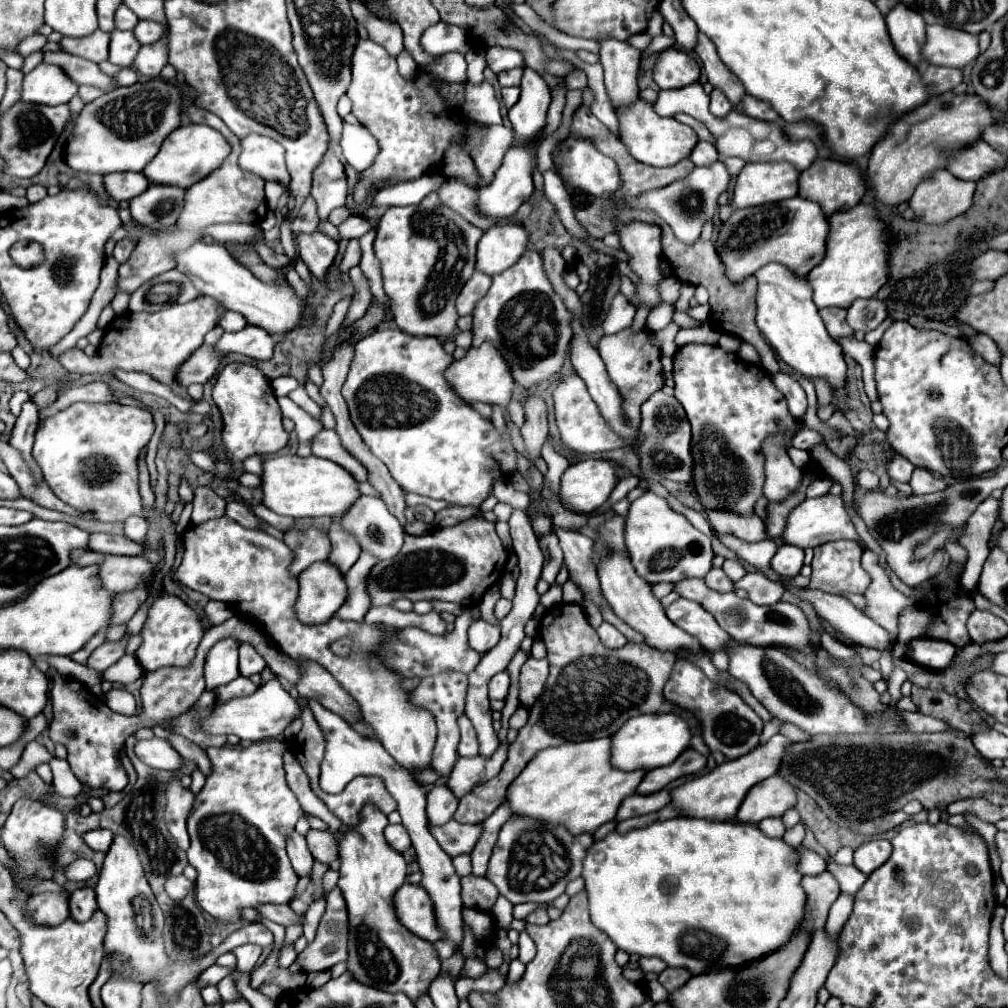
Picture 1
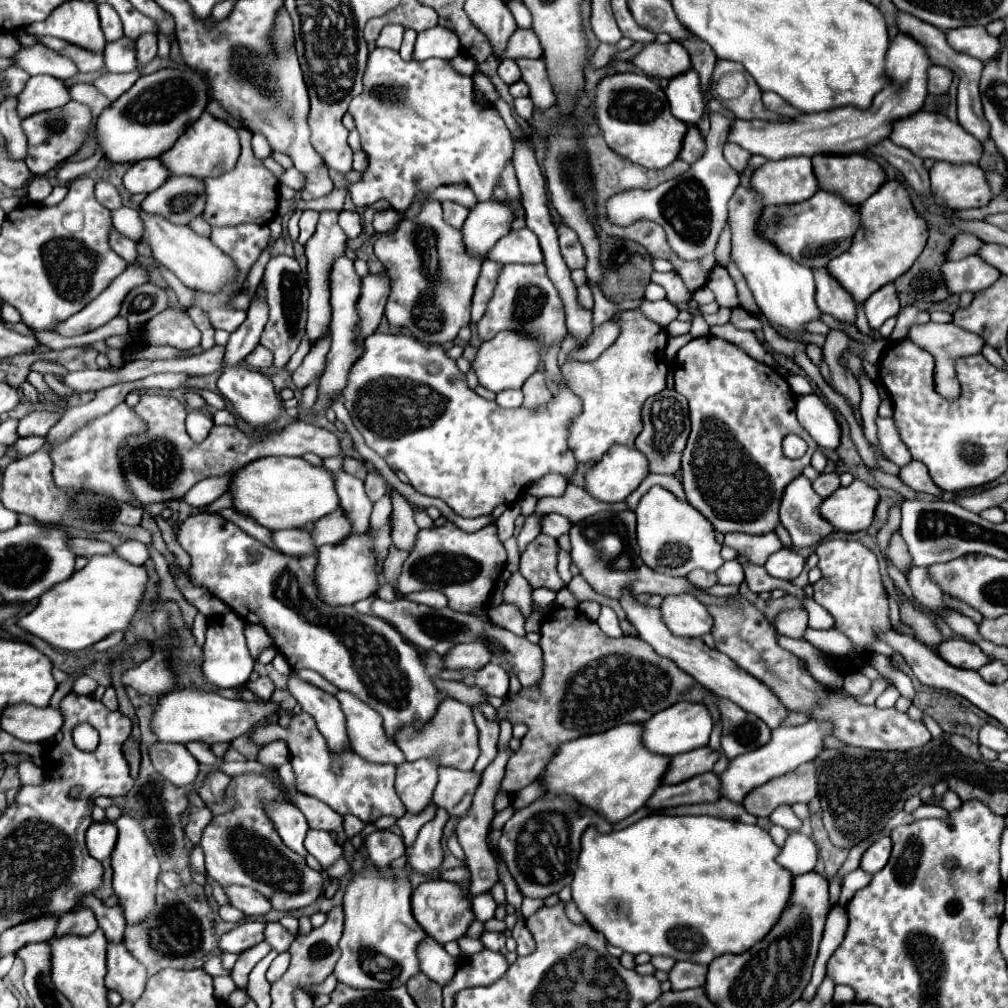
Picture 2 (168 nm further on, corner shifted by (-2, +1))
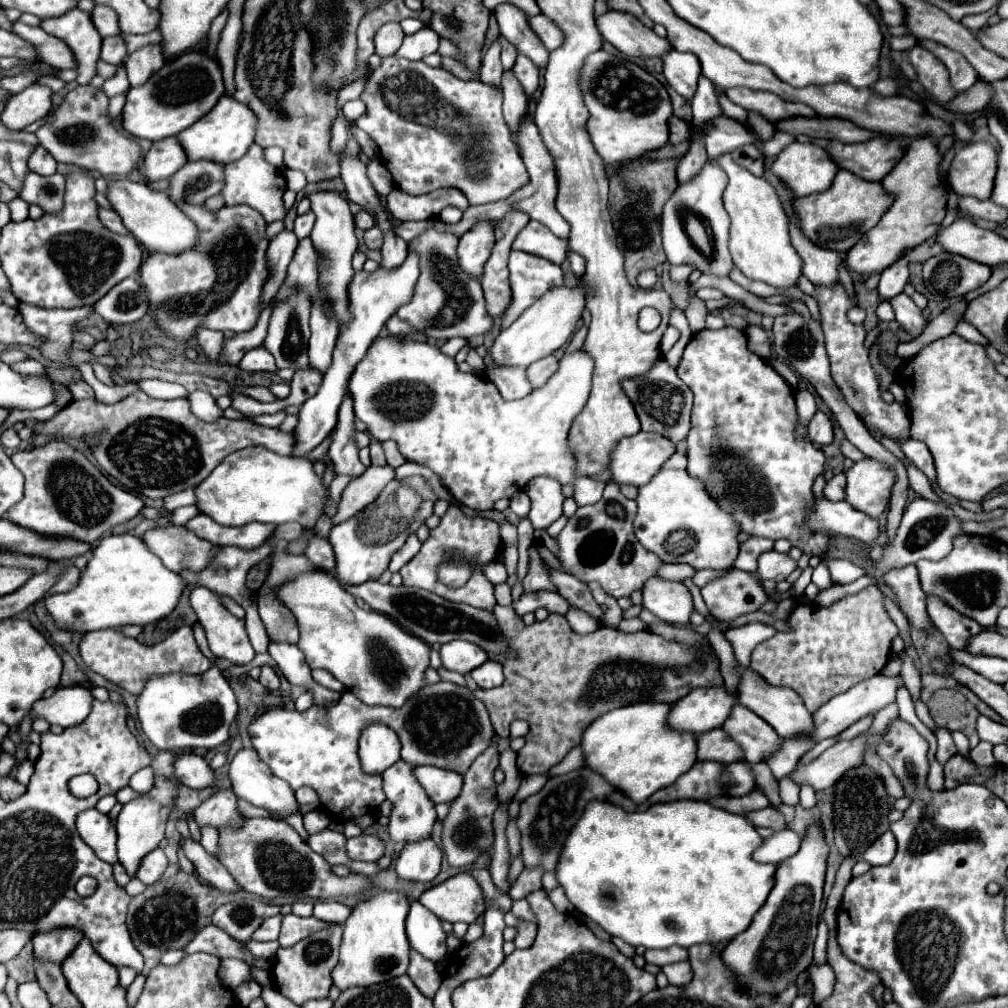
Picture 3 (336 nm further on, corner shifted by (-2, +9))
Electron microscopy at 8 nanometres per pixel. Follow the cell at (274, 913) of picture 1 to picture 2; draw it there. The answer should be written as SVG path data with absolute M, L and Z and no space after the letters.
M231 886L231 888L223 888L223 890L227 894L229 904L239 908L247 916L261 916L261 914L267 914L271 910L269 900L251 888Z

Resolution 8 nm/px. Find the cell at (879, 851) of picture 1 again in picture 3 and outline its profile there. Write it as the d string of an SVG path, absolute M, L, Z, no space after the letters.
M887 830L883 836L879 836L875 840L875 844L871 844L871 848L865 850L863 854L863 860L869 862L871 866L883 866L883 864L889 864L895 856L895 836L891 830Z

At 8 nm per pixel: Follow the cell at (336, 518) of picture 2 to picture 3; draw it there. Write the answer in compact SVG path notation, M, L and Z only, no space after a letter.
M369 466L359 480L351 480L341 494L337 514L331 518L333 526L353 518L361 510L365 510L369 504L373 504L379 498L381 490L393 480L393 474L395 472L391 466L383 466L383 468Z

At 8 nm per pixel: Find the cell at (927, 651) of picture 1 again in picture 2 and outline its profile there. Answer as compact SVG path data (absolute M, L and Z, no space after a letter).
M961 638L941 642L939 656L957 668L969 668L969 670L979 670L983 664L993 660L977 644Z

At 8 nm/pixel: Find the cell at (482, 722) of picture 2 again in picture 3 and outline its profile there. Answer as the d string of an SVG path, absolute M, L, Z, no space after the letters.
M497 734L493 736L493 742L485 752L481 752L471 768L465 772L465 784L461 794L451 802L449 816L443 820L443 850L447 854L447 860L455 868L465 868L475 862L479 854L485 854L487 848L493 844L493 814L497 810L497 784L493 780L493 772L499 762L499 750L497 750Z

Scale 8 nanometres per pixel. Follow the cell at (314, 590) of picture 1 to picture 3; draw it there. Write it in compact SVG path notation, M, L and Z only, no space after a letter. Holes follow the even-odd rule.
M419 478L411 480L393 480L375 500L375 504L367 506L367 510L359 512L351 520L333 526L329 534L329 542L335 552L335 574L345 586L359 586L367 580L379 580L379 576L387 570L391 554L405 544L405 538L415 532L431 514L437 496L427 488L427 484ZM371 534L375 542L365 542L363 536Z

